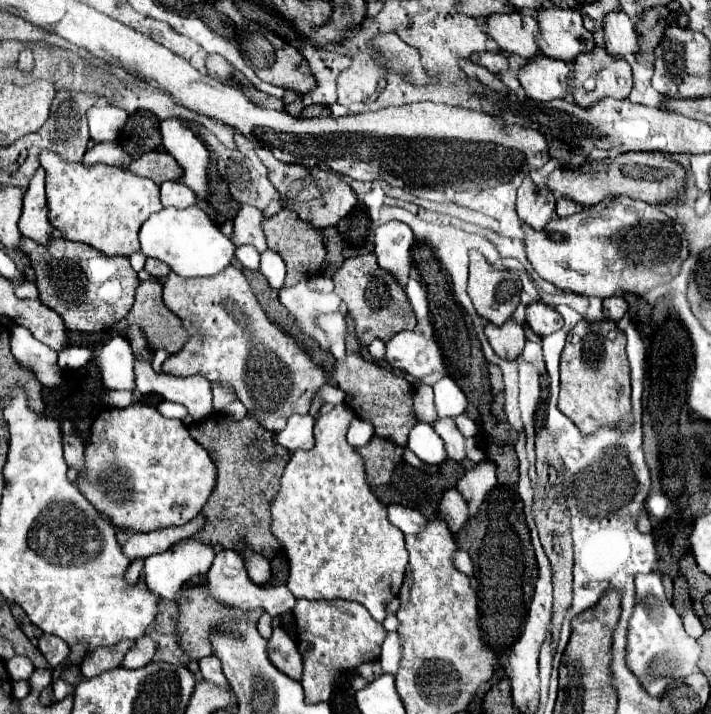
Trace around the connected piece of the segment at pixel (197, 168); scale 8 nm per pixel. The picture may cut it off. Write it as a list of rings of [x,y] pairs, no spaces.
[[[180,119],[162,121],[162,145],[184,169],[184,183],[202,199],[208,197],[208,149]]]

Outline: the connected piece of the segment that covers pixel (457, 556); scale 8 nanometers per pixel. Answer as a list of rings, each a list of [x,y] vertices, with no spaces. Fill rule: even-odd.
[[[456,551],[454,553],[454,567],[458,569],[458,571],[462,571],[462,573],[466,573],[466,575],[472,575],[472,561],[470,561],[470,557],[468,557],[468,553],[466,551]]]

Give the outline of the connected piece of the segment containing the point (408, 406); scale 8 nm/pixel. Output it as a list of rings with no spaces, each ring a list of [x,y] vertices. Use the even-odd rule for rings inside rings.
[[[346,355],[344,363],[336,363],[334,379],[338,387],[346,393],[346,405],[364,421],[374,425],[374,433],[380,439],[388,439],[394,445],[404,447],[408,441],[408,433],[416,425],[412,411],[414,387],[406,381],[404,375],[378,367],[376,363],[364,361],[360,355]]]

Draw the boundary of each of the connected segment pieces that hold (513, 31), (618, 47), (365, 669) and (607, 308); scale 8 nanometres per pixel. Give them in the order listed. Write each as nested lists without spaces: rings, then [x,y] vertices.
[[[492,15],[490,19],[486,19],[486,23],[486,33],[498,43],[502,51],[520,55],[526,61],[532,61],[540,55],[540,47],[536,43],[540,29],[536,19],[532,19],[530,15]]]
[[[616,11],[606,17],[606,51],[610,57],[632,59],[638,53],[638,35],[626,13]]]
[[[372,661],[372,663],[362,663],[356,667],[356,673],[366,677],[368,681],[374,681],[376,677],[382,675],[382,669],[380,669],[380,663],[378,661]]]
[[[608,297],[604,301],[604,315],[610,321],[620,321],[622,315],[626,313],[626,309],[628,309],[628,305],[626,305],[626,301],[622,297]]]

